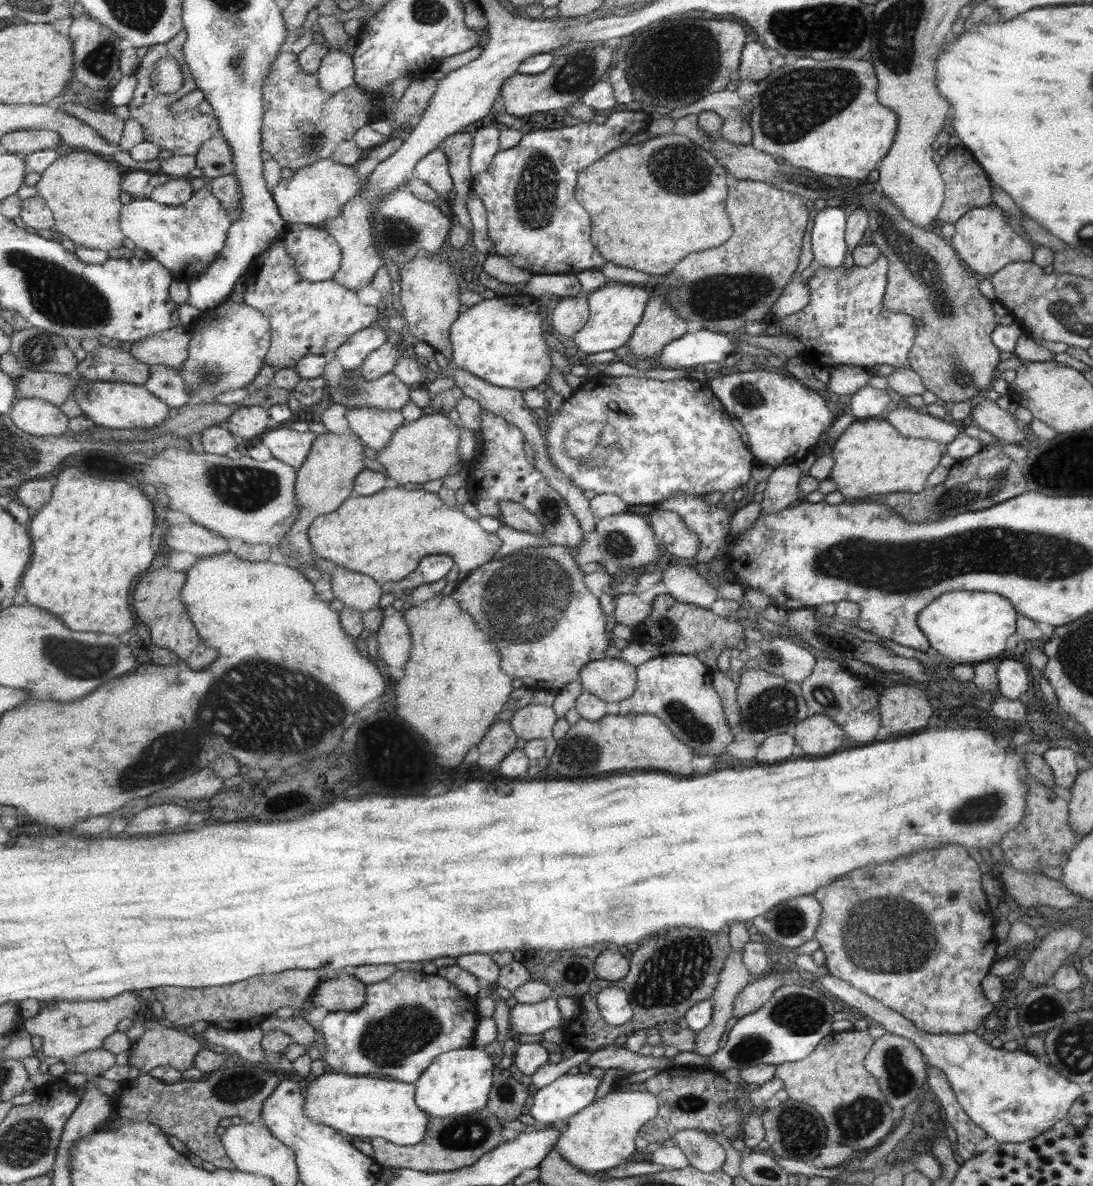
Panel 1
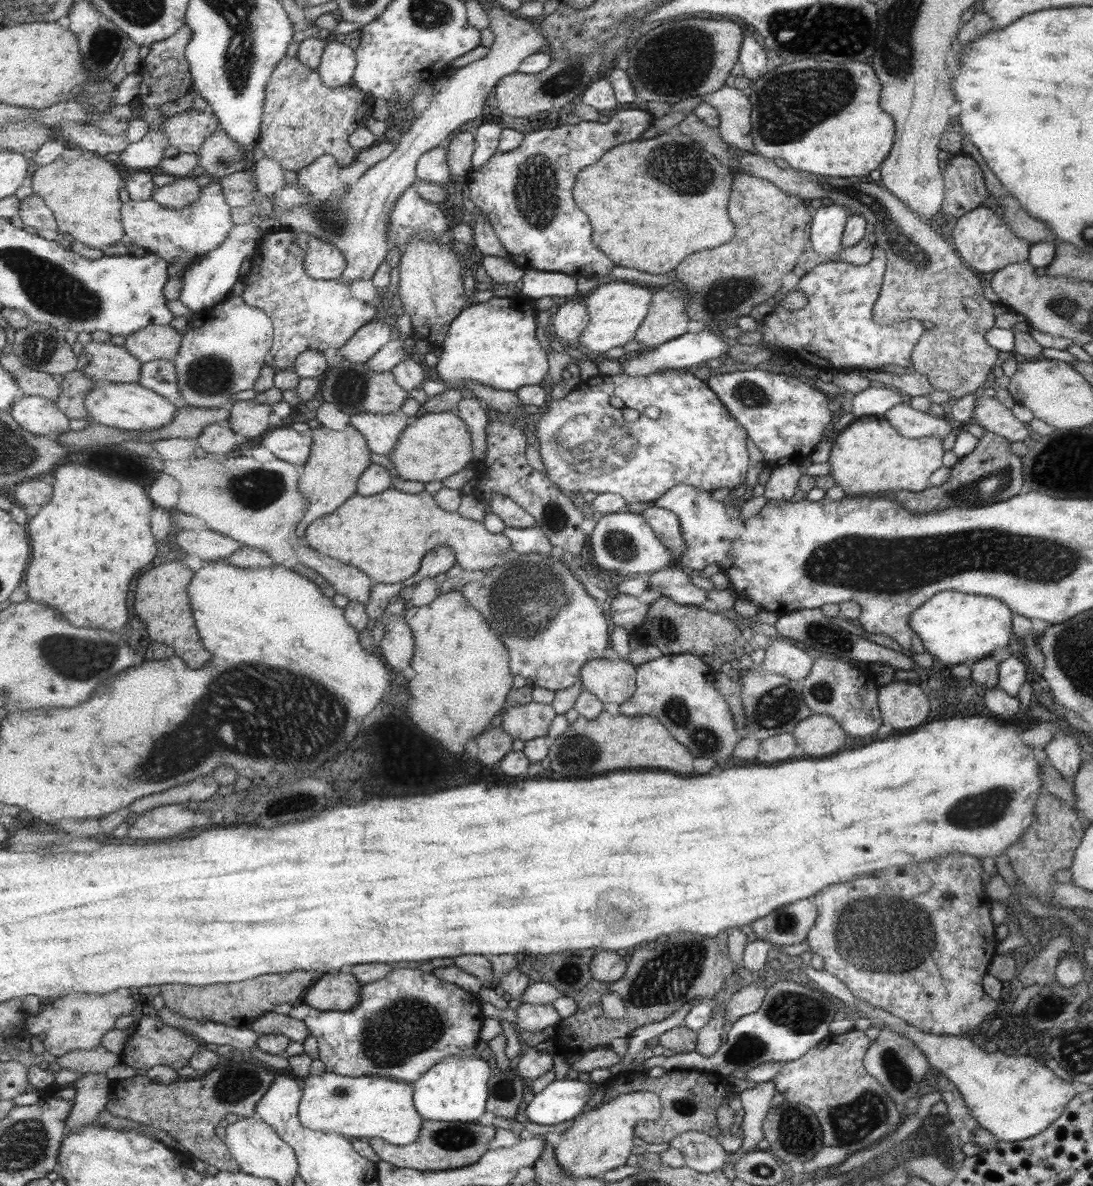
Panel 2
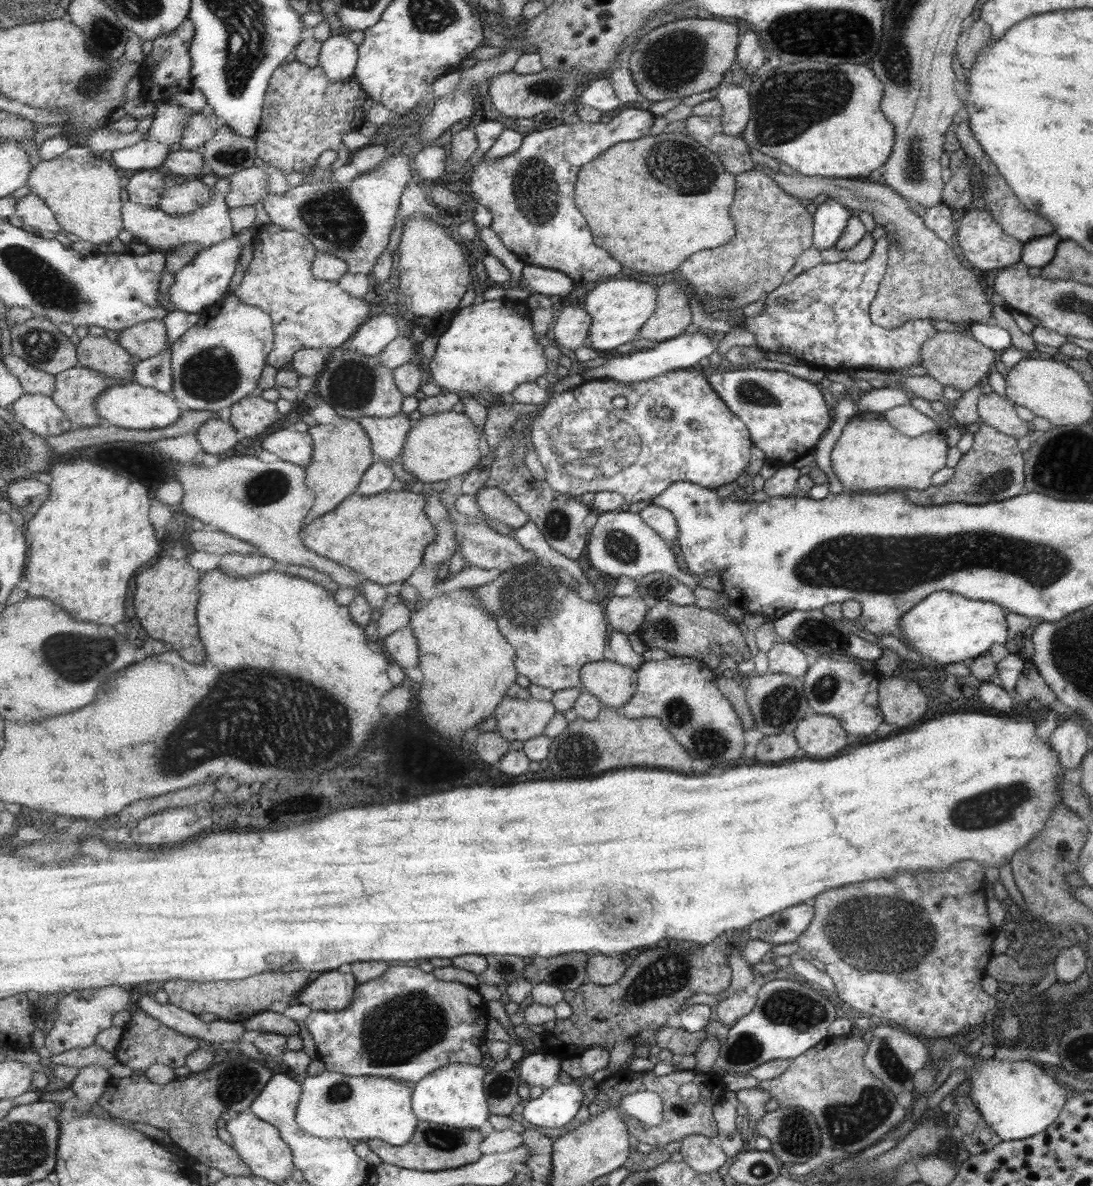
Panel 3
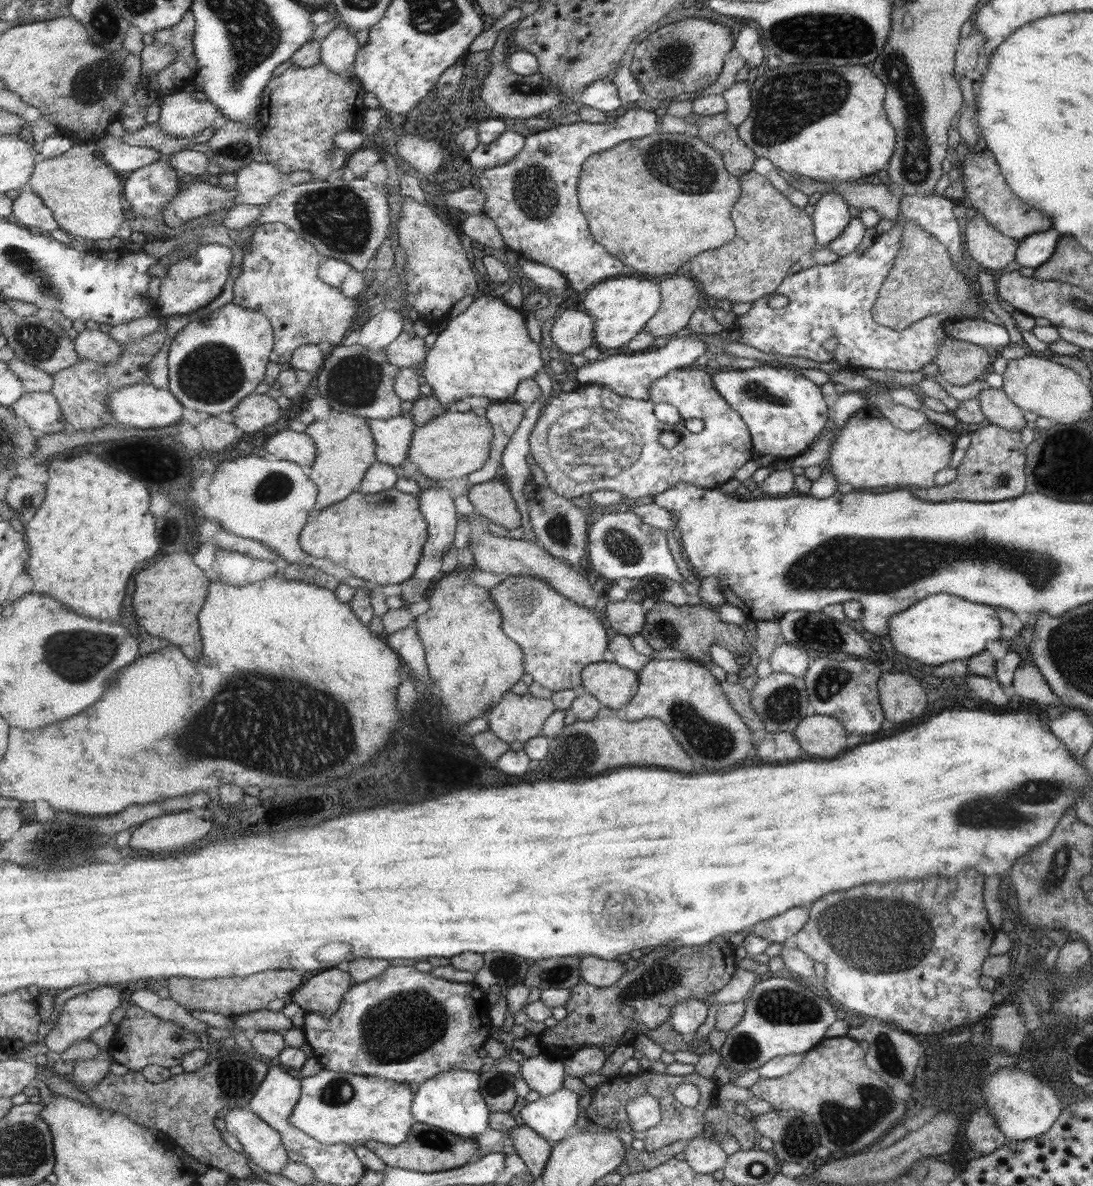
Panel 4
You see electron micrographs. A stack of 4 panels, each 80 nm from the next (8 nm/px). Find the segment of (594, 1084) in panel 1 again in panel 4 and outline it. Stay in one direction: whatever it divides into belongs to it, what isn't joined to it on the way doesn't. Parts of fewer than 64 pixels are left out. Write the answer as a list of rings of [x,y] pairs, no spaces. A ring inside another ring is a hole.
[[[563,1087],[551,1096],[527,1103],[519,1114],[554,1146],[574,1134],[579,1112],[579,1095]]]

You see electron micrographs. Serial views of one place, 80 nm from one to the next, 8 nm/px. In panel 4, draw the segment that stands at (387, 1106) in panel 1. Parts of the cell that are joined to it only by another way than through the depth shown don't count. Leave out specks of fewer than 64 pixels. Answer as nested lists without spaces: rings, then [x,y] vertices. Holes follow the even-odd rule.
[[[322,1068],[316,1075],[302,1079],[302,1095],[296,1109],[290,1116],[290,1121],[299,1130],[329,1146],[341,1143],[352,1146],[363,1145],[367,1140],[376,1140],[386,1145],[399,1146],[407,1140],[413,1124],[416,1123],[412,1111],[412,1104],[415,1099],[416,1094],[411,1092],[411,1088],[395,1084],[391,1080],[387,1082],[382,1077],[335,1072]]]

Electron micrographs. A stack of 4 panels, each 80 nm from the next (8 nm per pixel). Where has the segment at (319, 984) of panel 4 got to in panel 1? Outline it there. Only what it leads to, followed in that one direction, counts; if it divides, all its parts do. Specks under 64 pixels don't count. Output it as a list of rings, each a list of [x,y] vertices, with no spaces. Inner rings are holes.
[[[341,973],[336,979],[324,978],[311,1001],[329,1013],[356,1011],[367,1001],[367,987],[355,974]]]

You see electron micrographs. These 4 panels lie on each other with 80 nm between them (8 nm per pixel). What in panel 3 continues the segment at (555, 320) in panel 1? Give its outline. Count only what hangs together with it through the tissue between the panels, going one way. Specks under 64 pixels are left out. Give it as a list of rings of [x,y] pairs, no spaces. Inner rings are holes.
[[[577,306],[565,307],[559,315],[554,325],[554,334],[559,346],[569,348],[569,350],[576,351],[577,348],[587,344],[587,338],[590,338],[590,328],[593,324],[592,314],[589,314],[585,308],[582,310]]]

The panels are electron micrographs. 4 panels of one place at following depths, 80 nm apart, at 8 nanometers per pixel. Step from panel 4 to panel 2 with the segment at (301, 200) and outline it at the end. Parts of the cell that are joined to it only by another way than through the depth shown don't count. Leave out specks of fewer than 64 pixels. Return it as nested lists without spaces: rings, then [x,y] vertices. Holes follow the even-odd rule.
[[[497,2],[491,4],[488,16],[489,28],[495,34],[489,53],[483,59],[448,72],[440,81],[433,101],[409,131],[401,135],[400,143],[389,158],[367,169],[356,183],[348,186],[348,193],[340,197],[331,197],[320,203],[309,201],[292,209],[284,209],[273,201],[275,216],[283,227],[295,233],[307,232],[341,250],[348,263],[343,278],[348,281],[374,278],[379,266],[385,262],[390,251],[392,212],[396,209],[397,201],[419,180],[417,165],[420,158],[429,150],[441,146],[455,128],[481,116],[487,96],[494,91],[497,82],[503,76],[517,73],[521,63],[537,53],[539,48],[547,48],[548,42],[541,33],[539,20],[513,15]]]

